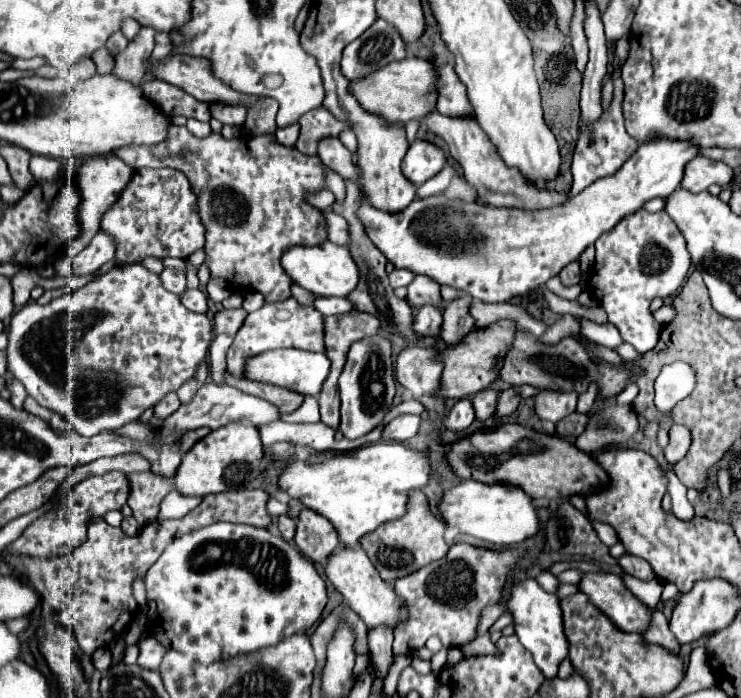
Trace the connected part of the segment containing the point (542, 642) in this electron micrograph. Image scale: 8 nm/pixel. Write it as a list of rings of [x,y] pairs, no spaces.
[[[534,578],[522,580],[512,586],[510,598],[506,600],[506,612],[512,614],[514,634],[518,636],[522,646],[534,656],[534,662],[540,672],[546,678],[556,676],[560,660],[568,656],[568,644],[562,630],[562,612],[556,594],[548,594],[546,590],[542,590],[542,586]]]

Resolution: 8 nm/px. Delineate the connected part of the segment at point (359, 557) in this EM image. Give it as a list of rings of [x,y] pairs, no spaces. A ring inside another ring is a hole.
[[[340,546],[338,552],[334,552],[334,556],[330,556],[330,560],[326,562],[324,572],[326,572],[326,578],[334,584],[334,588],[344,596],[344,602],[356,614],[360,614],[360,618],[366,622],[368,628],[374,628],[378,624],[388,624],[388,626],[396,628],[396,624],[406,616],[406,612],[402,610],[402,602],[394,594],[394,588],[388,586],[378,576],[374,566],[370,564],[370,558],[366,556],[366,552],[360,546],[358,548]]]

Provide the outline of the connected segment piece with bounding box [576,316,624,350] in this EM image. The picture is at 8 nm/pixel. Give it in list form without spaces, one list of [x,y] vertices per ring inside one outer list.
[[[576,316],[576,320],[580,322],[580,334],[588,336],[592,342],[602,344],[602,346],[612,348],[612,350],[616,350],[618,346],[624,344],[624,340],[622,340],[618,328],[614,328],[614,324],[610,324],[610,322],[606,322],[606,324],[596,324],[596,322],[586,320],[586,318],[582,318],[582,316]]]

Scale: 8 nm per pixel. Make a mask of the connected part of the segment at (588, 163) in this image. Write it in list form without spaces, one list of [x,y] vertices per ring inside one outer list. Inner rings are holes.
[[[615,79],[613,82],[613,98],[610,112],[604,112],[602,118],[590,126],[590,128],[580,128],[580,138],[576,142],[576,150],[574,150],[574,160],[572,160],[572,188],[568,190],[568,198],[580,194],[586,186],[590,186],[592,182],[596,182],[598,178],[606,178],[612,176],[614,172],[620,170],[620,166],[638,150],[638,142],[626,134],[626,126],[624,126],[624,114],[622,114],[622,101],[624,98],[624,84],[622,79]],[[590,140],[594,140],[590,144]]]

